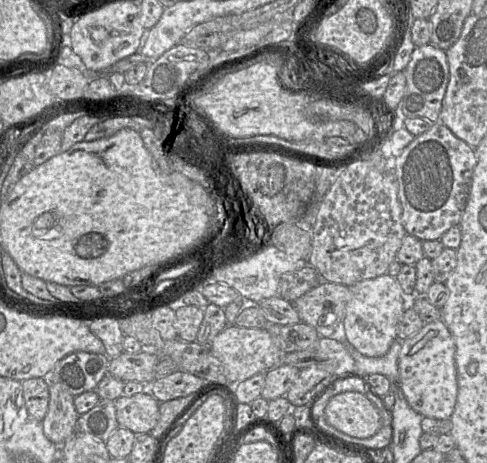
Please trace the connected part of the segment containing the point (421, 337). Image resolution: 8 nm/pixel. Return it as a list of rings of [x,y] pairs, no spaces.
[[[442,319],[425,324],[415,335],[401,342],[399,354],[400,388],[407,403],[423,417],[450,420],[457,393],[455,341]]]

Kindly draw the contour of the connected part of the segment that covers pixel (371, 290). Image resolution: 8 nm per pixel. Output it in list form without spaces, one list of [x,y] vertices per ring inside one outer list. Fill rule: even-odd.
[[[387,273],[360,281],[350,287],[343,328],[346,342],[351,348],[367,357],[381,357],[397,338],[397,327],[408,307],[408,297],[402,292],[397,279]]]

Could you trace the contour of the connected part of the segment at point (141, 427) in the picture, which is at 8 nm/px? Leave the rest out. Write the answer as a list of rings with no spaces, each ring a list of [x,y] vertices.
[[[148,389],[133,396],[120,396],[115,400],[116,418],[119,427],[129,429],[135,435],[150,433],[158,422],[159,405],[160,402],[151,395]]]

